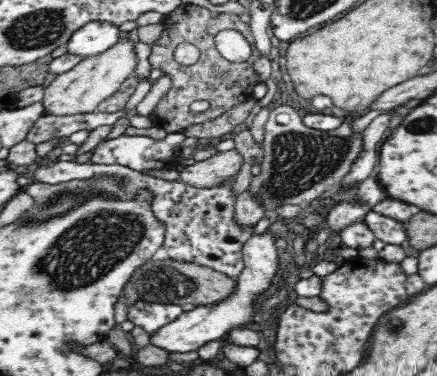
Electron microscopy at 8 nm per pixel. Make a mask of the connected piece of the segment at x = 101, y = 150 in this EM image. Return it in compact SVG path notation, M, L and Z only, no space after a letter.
M167 132L166 136L159 140L143 135L122 134L112 139L101 140L91 152L89 162L95 165L121 165L128 167L130 171L136 171L143 175L151 175L153 171L164 169L178 169L181 155L181 145L187 139L185 132Z

